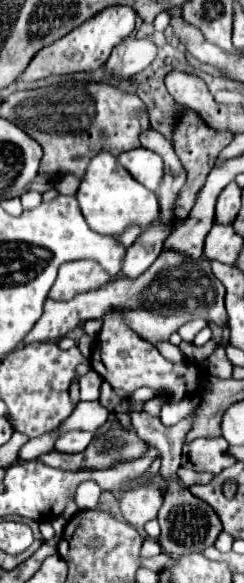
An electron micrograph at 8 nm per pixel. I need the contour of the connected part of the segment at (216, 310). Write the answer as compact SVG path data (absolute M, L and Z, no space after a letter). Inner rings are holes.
M165 250L139 278L121 276L109 280L101 288L81 292L65 302L49 298L45 302L43 316L35 322L33 330L23 338L21 346L33 342L55 342L67 336L83 322L95 318L101 320L105 312L113 312L113 310L123 312L133 332L137 332L141 338L149 340L151 344L157 344L159 340L169 340L173 332L177 332L183 324L195 318L205 318L207 322L217 322L223 326L227 322L223 298L225 298L225 286L213 276L211 264L205 256L193 260L183 256L181 252Z

